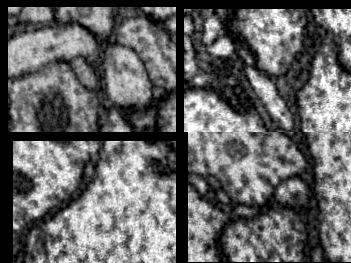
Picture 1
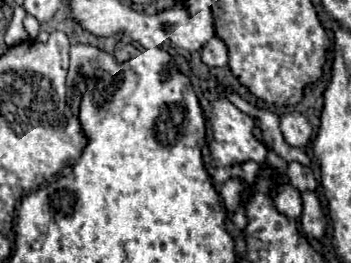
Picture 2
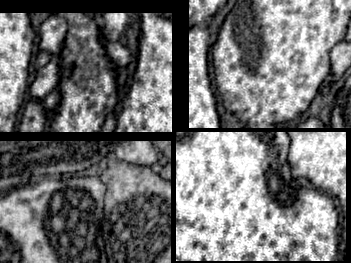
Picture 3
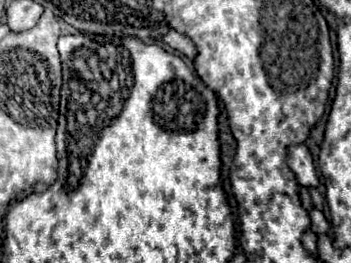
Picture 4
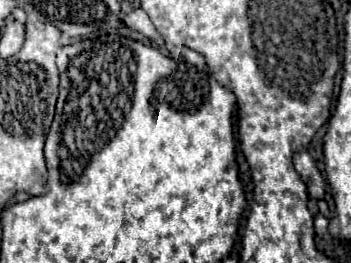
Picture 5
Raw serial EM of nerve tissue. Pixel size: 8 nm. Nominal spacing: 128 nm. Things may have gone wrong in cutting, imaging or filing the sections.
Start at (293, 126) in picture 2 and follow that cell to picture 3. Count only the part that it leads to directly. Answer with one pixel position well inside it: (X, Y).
(52, 31)

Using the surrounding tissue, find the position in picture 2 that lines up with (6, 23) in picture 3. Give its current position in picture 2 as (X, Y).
(349, 135)

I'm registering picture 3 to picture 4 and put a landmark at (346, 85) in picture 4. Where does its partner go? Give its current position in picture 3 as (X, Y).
(196, 83)

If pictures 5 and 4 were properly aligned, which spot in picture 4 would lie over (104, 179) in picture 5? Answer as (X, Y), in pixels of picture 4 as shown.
(107, 168)

